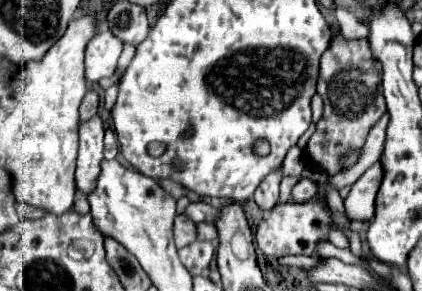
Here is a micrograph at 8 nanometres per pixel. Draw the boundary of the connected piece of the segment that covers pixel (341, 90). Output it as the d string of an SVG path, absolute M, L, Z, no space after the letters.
M342 32L332 34L330 46L320 58L320 72L318 72L318 84L316 84L318 94L324 100L324 114L318 120L316 132L312 134L312 138L308 140L306 150L304 150L312 164L316 164L318 168L322 168L330 176L334 176L344 168L344 160L352 152L358 152L364 146L368 132L378 122L378 118L386 112L386 102L382 96L380 82L382 82L382 66L372 58L370 48L368 48L368 40L346 40L342 36Z

